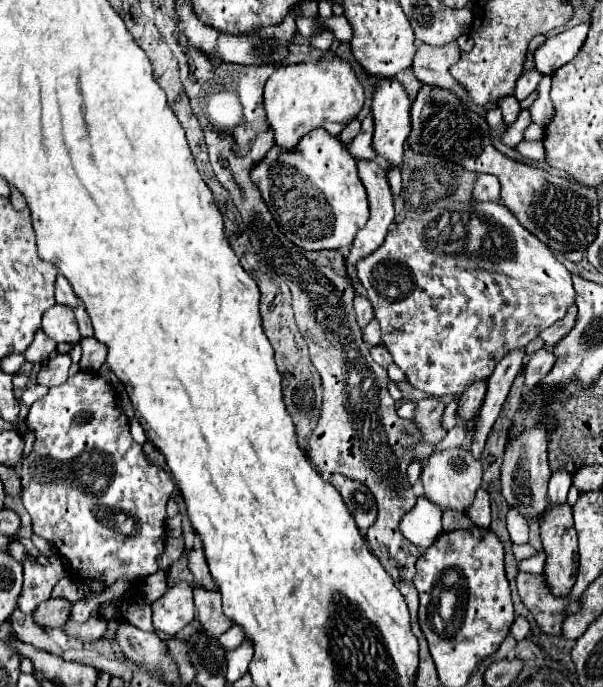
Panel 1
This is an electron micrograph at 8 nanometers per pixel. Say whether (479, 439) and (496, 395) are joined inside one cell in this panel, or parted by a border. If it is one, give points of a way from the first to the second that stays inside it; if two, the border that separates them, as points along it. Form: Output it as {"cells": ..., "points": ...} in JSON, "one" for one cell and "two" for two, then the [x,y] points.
{"cells":"one","points":[[487,413]]}

